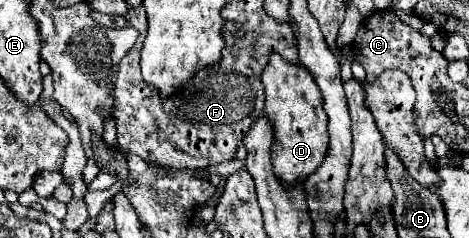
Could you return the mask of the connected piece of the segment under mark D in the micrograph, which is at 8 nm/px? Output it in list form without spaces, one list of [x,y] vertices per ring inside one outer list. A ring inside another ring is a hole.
[[[280,54],[270,56],[270,62],[262,72],[262,84],[266,90],[264,114],[274,128],[274,142],[270,150],[274,174],[282,180],[282,184],[286,184],[286,188],[290,188],[290,184],[304,184],[306,178],[322,164],[328,148],[322,94],[318,92],[318,86],[314,84],[310,72],[300,66],[288,64]]]

